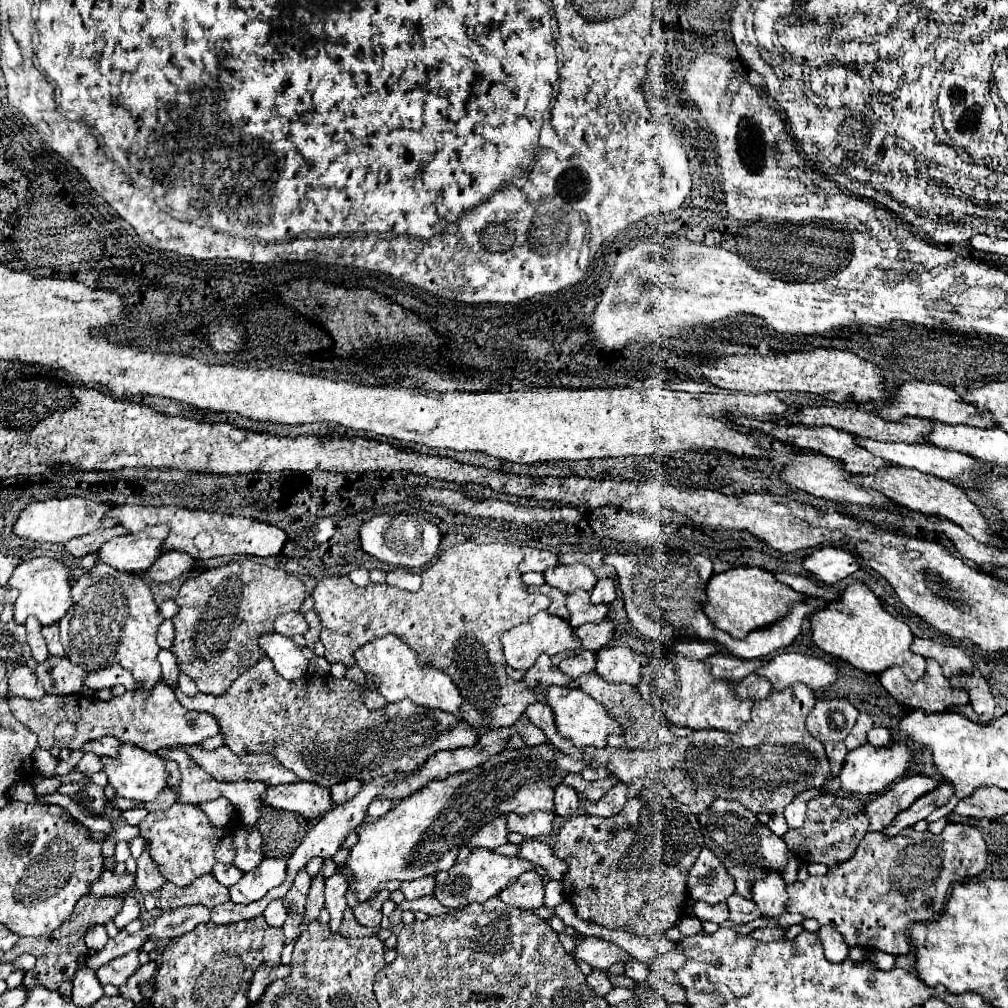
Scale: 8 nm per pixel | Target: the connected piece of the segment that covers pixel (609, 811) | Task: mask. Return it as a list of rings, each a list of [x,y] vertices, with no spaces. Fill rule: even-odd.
[[[618,782],[614,788],[610,788],[606,792],[606,796],[598,802],[586,802],[586,814],[590,816],[614,816],[618,814],[624,804],[626,804],[626,792],[628,792],[628,784],[622,784]]]

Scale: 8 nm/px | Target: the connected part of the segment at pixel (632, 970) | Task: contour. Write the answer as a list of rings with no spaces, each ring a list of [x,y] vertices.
[[[630,956],[630,960],[626,960],[626,972],[624,972],[624,974],[626,974],[628,978],[632,978],[632,980],[642,982],[642,980],[648,980],[650,968],[648,968],[648,964],[644,964],[644,962],[636,960],[634,956]]]

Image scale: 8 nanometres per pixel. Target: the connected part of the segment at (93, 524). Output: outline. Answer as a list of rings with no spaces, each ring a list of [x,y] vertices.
[[[50,498],[50,500],[40,500],[40,502],[30,502],[18,516],[14,524],[14,534],[18,538],[26,540],[38,540],[38,542],[56,542],[56,544],[66,544],[72,538],[90,534],[98,530],[100,526],[114,526],[116,522],[112,520],[102,520],[102,516],[110,510],[110,504],[100,504],[92,500],[82,500],[82,498]]]

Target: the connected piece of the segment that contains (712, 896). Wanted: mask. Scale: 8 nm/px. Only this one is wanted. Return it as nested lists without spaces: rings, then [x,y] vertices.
[[[704,848],[688,872],[688,892],[690,898],[708,904],[724,902],[734,894],[734,880],[726,872],[724,864]]]

